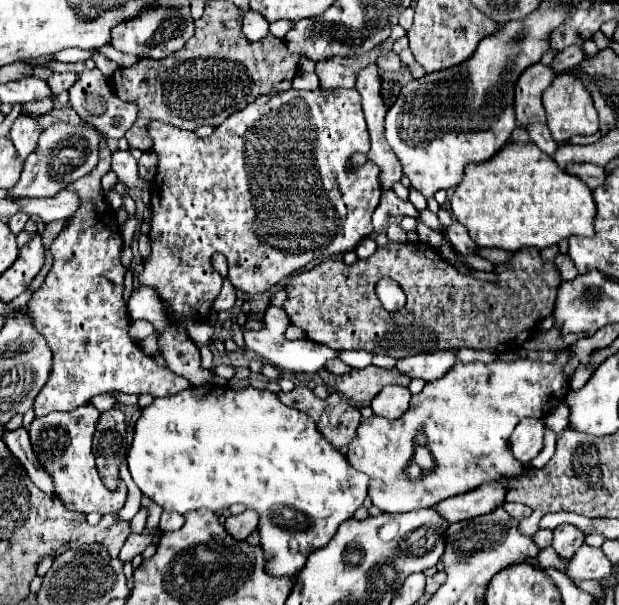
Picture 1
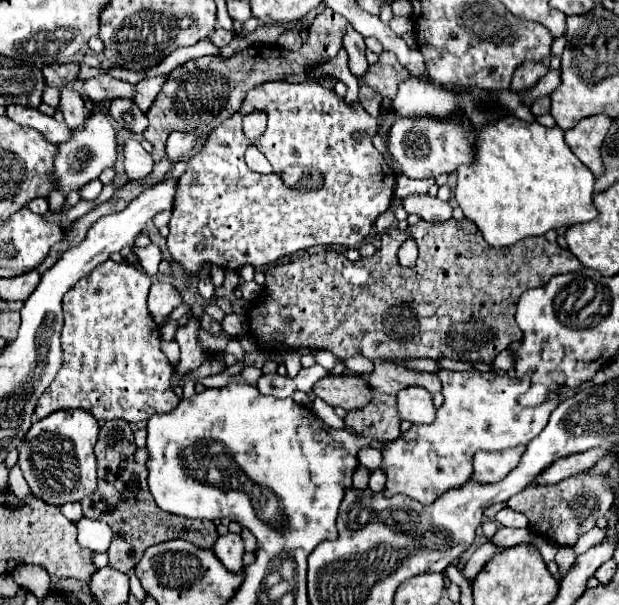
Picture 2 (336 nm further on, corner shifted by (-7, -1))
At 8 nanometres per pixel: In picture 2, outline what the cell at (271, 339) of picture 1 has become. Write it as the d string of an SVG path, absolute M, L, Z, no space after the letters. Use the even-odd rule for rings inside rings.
M227 314L221 320L221 326L233 338L241 338L247 332L247 320L245 320L245 316L237 316L237 314Z

